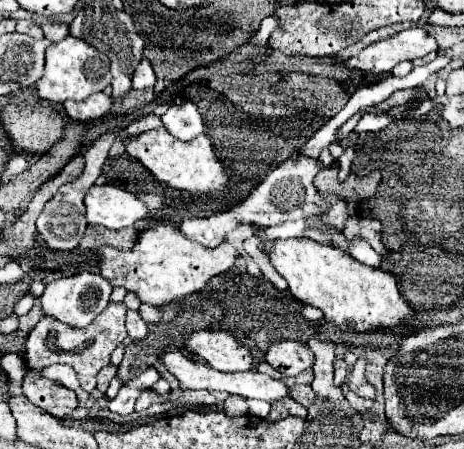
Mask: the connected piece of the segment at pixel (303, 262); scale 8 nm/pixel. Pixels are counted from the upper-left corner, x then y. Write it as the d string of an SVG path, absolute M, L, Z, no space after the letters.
M250 227L254 235L270 245L266 249L276 271L288 281L290 293L302 301L318 307L324 317L336 323L340 329L354 331L374 331L378 327L396 327L410 321L412 309L402 299L394 275L382 269L368 267L356 261L352 255L340 251L332 245L322 245L318 241L306 237L290 237L290 239L268 239L260 233L266 227Z

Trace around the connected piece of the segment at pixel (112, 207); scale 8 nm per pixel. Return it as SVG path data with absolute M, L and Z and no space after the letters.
M94 185L86 193L86 219L90 225L124 229L148 219L150 209L134 193L114 185Z

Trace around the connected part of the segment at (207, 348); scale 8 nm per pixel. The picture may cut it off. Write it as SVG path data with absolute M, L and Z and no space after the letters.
M198 331L184 341L188 351L202 357L218 371L250 371L252 353L248 347L240 345L232 335L222 335L216 331Z

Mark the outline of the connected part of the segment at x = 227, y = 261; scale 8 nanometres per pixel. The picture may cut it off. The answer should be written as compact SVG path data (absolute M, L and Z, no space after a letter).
M158 221L154 227L140 233L130 251L116 249L112 245L100 245L94 251L98 255L100 273L110 279L114 287L126 287L128 291L136 291L142 303L156 307L204 289L204 285L214 275L226 273L240 257L240 253L230 243L222 243L210 249L200 245L198 241L188 239L182 231L178 231L174 223L164 221Z

